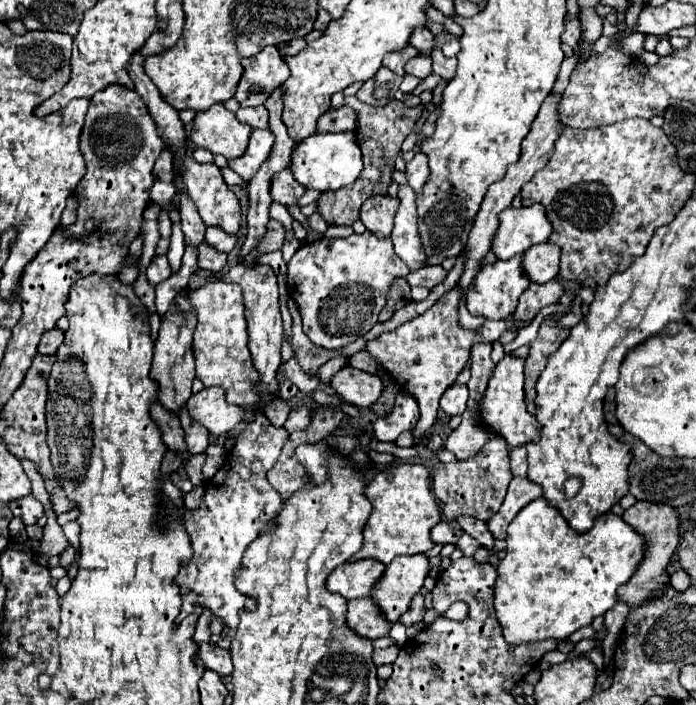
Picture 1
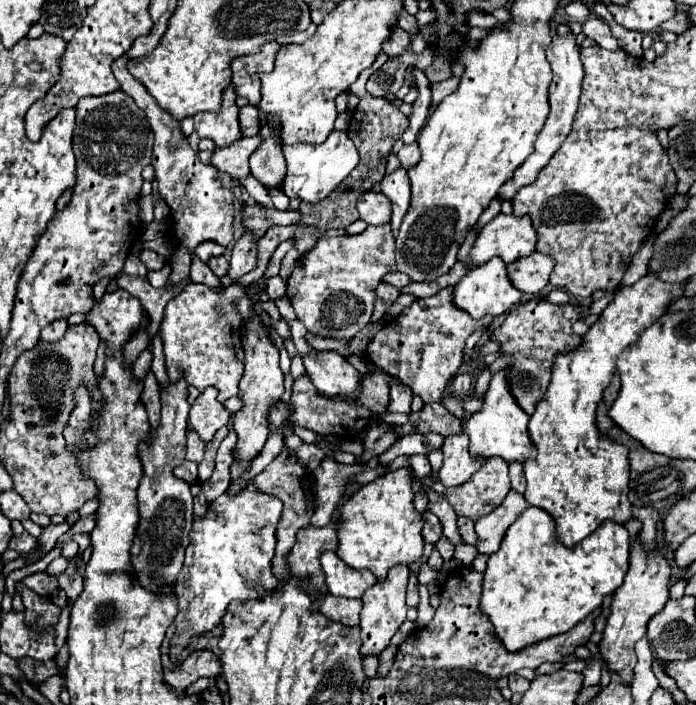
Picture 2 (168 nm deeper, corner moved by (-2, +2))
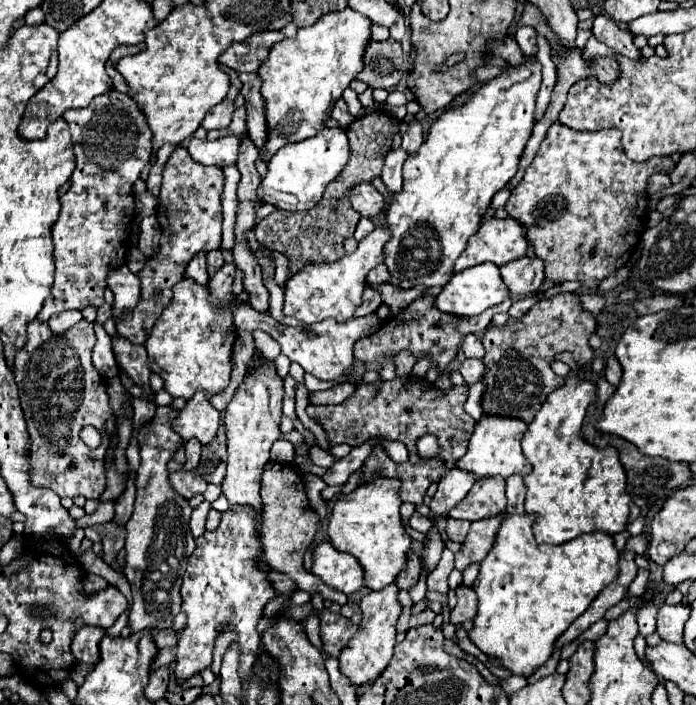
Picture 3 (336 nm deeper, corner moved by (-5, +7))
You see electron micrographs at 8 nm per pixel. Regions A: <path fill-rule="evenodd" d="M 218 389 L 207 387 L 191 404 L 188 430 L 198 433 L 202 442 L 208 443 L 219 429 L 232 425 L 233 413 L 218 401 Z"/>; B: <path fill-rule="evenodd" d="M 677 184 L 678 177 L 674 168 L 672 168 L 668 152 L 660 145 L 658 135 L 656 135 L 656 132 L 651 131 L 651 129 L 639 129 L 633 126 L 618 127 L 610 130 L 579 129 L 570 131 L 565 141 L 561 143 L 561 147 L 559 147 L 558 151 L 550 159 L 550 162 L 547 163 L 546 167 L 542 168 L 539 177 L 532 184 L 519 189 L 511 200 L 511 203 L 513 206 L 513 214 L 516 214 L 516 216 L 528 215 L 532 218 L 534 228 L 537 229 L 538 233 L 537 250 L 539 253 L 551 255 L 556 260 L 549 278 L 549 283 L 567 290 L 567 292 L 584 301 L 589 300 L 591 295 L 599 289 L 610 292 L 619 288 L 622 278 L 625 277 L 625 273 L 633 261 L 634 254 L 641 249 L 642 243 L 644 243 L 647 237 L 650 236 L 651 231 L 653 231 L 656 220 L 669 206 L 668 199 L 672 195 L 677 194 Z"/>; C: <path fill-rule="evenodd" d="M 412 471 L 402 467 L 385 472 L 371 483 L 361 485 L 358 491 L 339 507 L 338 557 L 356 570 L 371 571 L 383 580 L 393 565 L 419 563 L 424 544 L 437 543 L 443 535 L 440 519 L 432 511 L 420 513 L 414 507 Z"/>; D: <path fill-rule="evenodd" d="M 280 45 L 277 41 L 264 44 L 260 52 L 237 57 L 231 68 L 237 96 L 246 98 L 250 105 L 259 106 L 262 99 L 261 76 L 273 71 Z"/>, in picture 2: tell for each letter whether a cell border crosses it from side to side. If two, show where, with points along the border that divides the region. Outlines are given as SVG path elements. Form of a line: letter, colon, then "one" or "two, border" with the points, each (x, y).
A: one
B: one
C: two, border (423, 513), (424, 523), (421, 535), (425, 542)
D: one

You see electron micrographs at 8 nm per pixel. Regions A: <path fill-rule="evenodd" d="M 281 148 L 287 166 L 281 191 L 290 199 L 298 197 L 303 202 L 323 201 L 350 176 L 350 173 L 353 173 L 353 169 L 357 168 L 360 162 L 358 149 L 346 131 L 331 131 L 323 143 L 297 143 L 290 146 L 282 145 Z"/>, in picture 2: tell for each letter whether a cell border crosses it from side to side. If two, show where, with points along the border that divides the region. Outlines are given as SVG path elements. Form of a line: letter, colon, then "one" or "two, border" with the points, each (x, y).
A: one

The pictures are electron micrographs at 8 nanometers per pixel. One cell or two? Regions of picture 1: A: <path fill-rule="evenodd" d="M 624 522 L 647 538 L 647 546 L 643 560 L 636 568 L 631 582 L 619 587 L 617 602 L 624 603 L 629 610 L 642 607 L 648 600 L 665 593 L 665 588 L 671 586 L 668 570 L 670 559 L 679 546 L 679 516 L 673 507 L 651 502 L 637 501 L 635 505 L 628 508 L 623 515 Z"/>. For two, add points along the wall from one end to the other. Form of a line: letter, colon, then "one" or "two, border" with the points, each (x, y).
A: one

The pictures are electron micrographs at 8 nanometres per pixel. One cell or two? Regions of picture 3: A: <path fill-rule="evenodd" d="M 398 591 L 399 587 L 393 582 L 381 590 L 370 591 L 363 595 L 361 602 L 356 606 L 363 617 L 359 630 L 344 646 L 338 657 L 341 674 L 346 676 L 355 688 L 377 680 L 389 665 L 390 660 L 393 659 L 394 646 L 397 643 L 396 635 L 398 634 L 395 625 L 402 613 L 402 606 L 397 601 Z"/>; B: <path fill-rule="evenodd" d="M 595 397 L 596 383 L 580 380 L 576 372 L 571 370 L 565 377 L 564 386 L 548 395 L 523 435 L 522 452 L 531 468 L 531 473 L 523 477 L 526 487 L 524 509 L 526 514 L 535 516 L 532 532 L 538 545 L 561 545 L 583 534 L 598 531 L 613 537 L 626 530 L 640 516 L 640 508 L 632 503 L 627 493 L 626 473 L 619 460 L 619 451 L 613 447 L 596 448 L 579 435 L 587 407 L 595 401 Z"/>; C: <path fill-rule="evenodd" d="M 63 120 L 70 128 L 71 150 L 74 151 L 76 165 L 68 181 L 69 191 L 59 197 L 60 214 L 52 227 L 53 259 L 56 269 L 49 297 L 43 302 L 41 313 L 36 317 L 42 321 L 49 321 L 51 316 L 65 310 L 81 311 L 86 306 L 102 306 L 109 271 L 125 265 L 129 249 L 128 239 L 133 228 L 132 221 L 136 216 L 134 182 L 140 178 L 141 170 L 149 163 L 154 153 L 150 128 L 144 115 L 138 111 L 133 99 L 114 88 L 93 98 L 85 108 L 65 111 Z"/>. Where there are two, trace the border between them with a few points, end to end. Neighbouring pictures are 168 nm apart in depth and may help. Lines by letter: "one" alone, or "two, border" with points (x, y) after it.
A: one
B: one
C: one

